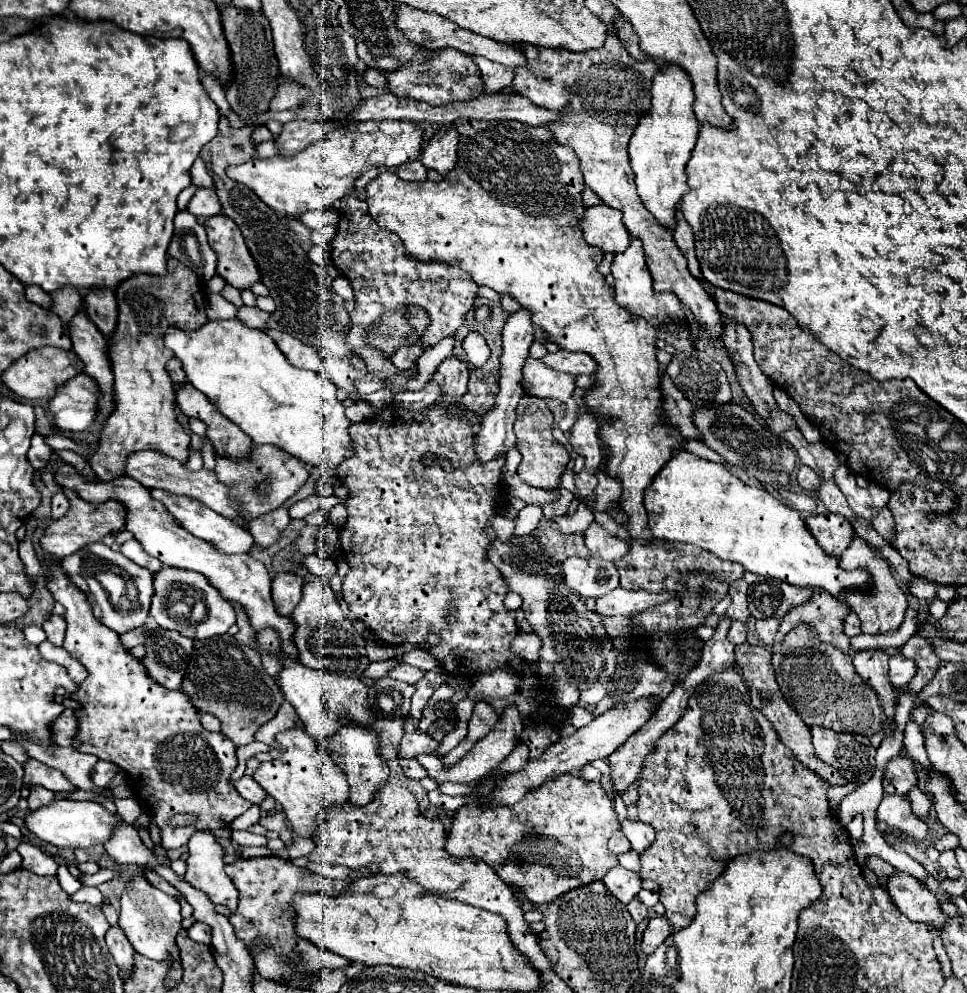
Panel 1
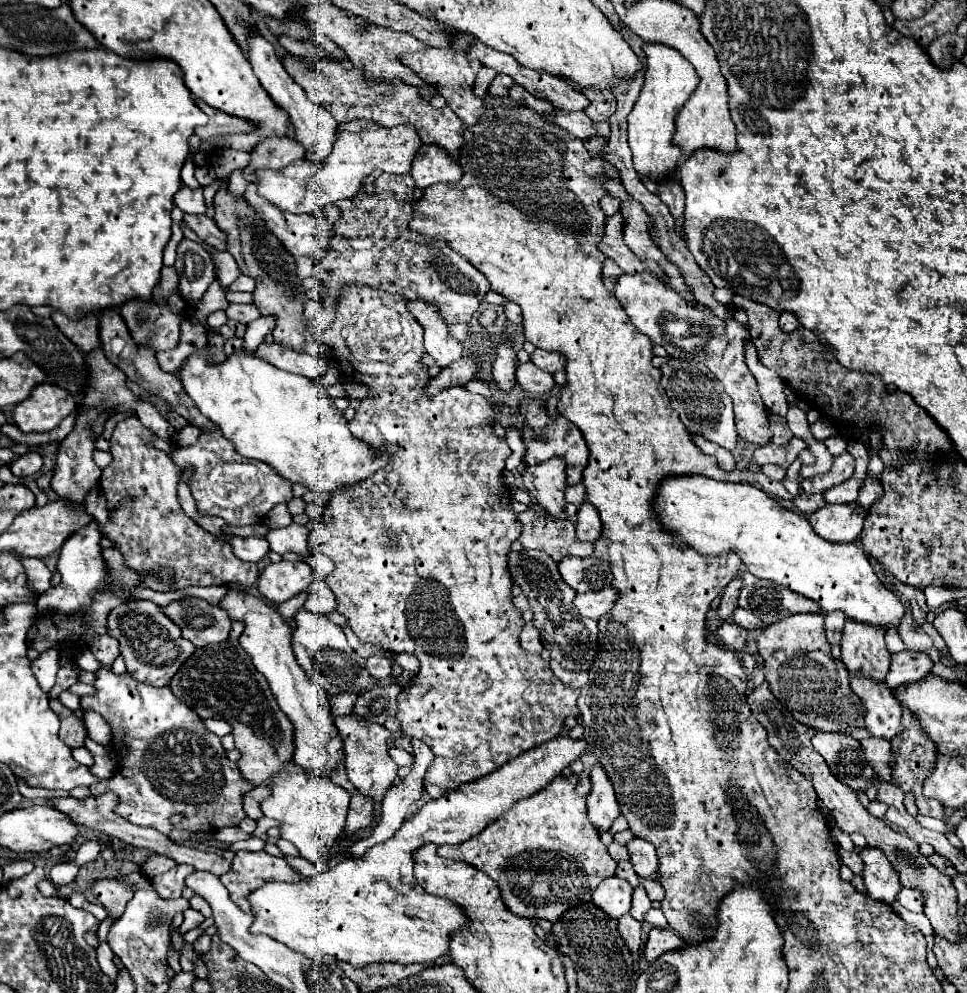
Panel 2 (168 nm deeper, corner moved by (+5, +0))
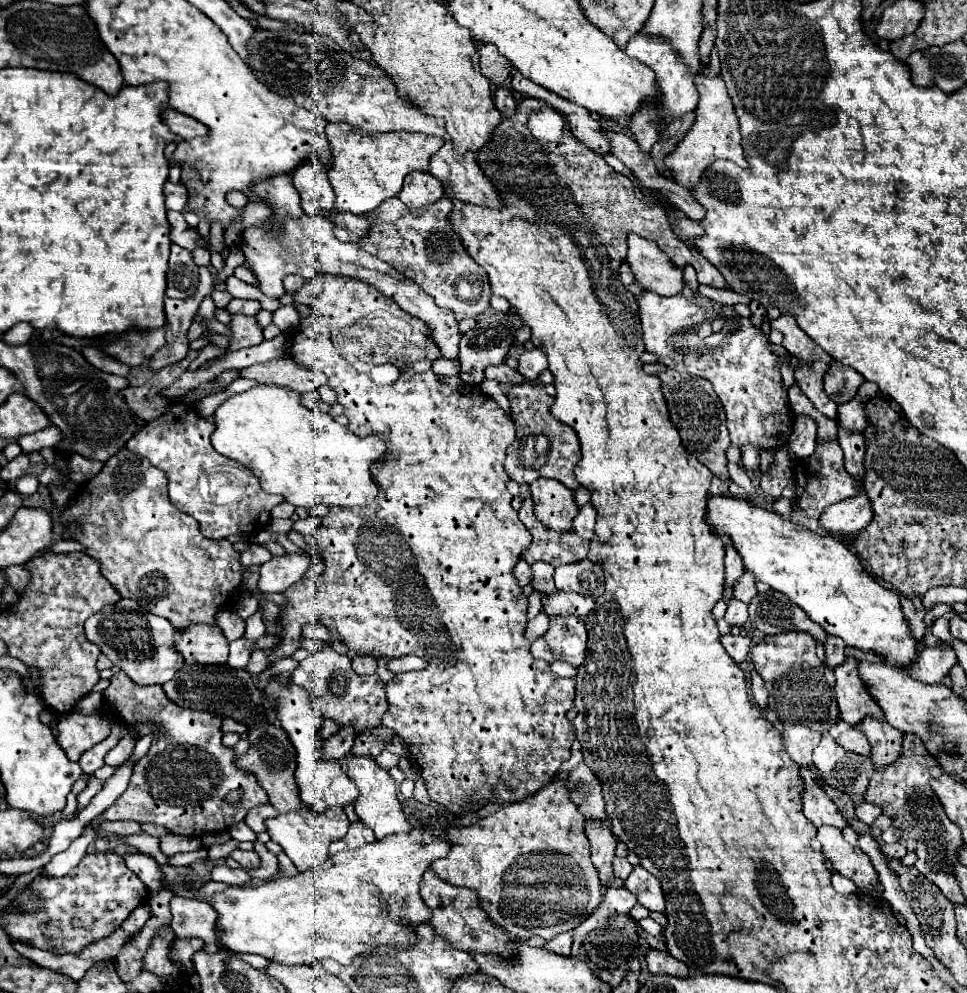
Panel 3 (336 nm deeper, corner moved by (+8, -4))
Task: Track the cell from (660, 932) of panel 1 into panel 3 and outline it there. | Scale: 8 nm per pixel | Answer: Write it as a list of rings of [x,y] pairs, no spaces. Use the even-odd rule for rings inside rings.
[[[650,949],[646,955],[646,963],[648,963],[648,971],[652,975],[672,975],[672,977],[688,977],[688,967],[674,959],[668,953]]]

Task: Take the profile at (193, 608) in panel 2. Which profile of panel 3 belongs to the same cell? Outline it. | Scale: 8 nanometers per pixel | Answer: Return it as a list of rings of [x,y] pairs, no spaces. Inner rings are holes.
[[[192,627],[192,631],[182,631],[174,645],[184,655],[186,665],[224,665],[228,659],[228,641],[220,627]]]

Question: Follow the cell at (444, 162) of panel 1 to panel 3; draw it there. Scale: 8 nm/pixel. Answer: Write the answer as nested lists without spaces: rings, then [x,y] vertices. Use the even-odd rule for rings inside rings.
[[[414,171],[404,179],[404,187],[398,195],[398,199],[408,209],[420,209],[432,205],[442,197],[444,189],[440,187],[440,183],[436,183],[436,179],[430,173],[420,173],[420,171]]]

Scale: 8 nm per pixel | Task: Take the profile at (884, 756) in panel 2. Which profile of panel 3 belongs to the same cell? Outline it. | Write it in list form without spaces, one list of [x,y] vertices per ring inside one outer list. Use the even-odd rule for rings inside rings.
[[[854,727],[854,729],[846,731],[846,733],[842,733],[842,735],[836,739],[836,743],[842,745],[844,749],[848,749],[848,751],[854,751],[854,753],[858,753],[858,755],[868,757],[870,743],[868,743],[866,735],[864,735],[858,727]]]

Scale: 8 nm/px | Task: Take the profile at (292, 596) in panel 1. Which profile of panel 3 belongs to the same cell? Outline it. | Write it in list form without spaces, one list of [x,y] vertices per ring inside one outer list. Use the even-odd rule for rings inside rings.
[[[286,553],[280,557],[272,557],[260,567],[258,587],[262,591],[284,593],[290,585],[304,577],[310,565],[312,561],[306,553]]]

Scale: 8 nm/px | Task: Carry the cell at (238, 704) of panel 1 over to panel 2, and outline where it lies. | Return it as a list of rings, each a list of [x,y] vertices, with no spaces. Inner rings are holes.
[[[227,639],[195,649],[171,679],[171,691],[187,703],[199,719],[225,719],[233,727],[235,747],[243,755],[239,769],[253,785],[269,785],[269,777],[293,757],[293,725],[279,709],[267,679],[253,667],[249,655],[237,641]]]

